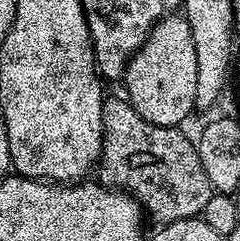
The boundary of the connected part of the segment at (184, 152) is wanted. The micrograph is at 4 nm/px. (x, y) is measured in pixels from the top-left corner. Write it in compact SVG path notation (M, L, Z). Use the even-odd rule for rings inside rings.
M110 96L104 98L104 140L98 163L99 181L113 190L131 194L141 211L151 221L153 218L156 224L177 222L203 215L206 200L210 200L214 191L210 179L206 176L206 168L202 168L202 160L196 151L195 141L183 129L150 124L150 120L138 116L131 102L123 97L120 98L110 98Z

